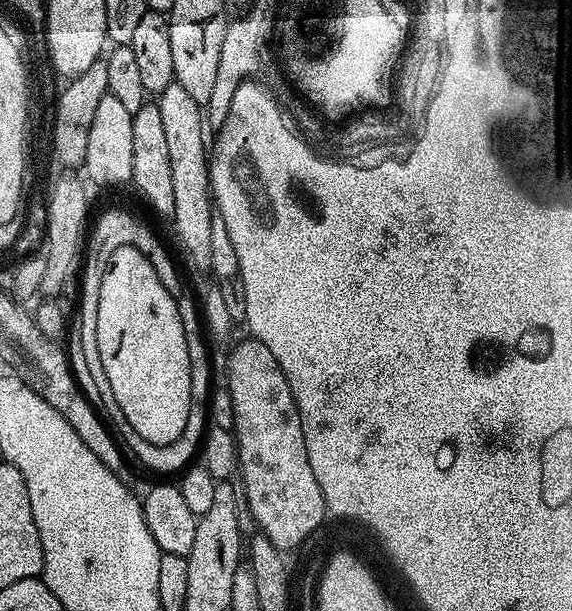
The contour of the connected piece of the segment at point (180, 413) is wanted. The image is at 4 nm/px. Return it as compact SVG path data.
M124 246L121 254L113 259L113 266L109 266L109 278L105 278L105 286L99 288L101 292L101 323L98 324L97 347L99 348L100 359L103 360L104 371L107 372L107 384L115 392L119 400L119 408L123 416L140 435L144 435L151 444L167 444L172 439L178 438L181 434L181 427L185 426L185 410L189 406L189 362L185 362L185 338L181 338L181 322L177 322L177 310L173 310L173 302L169 302L169 294L161 290L161 282L153 278L153 270L149 270L149 262L137 254L137 248Z

